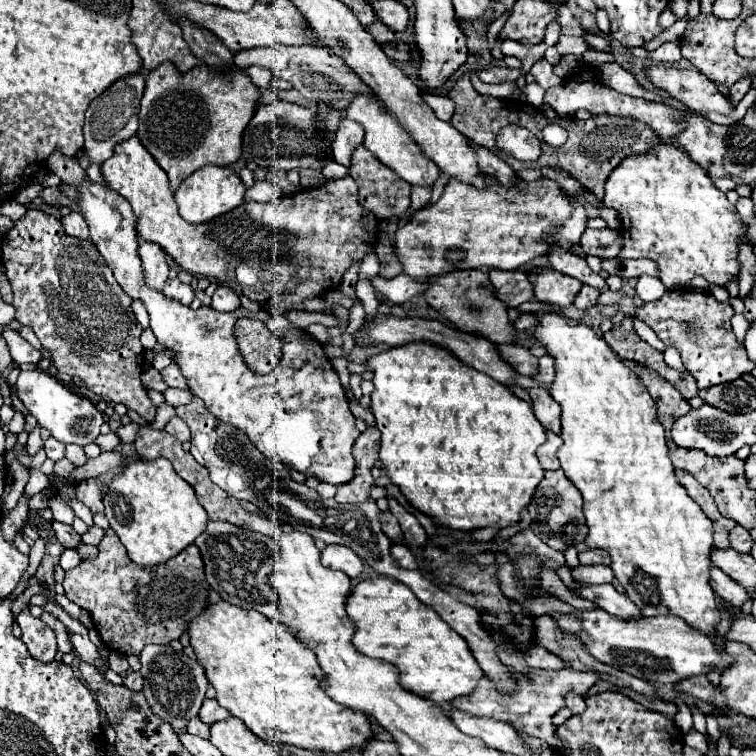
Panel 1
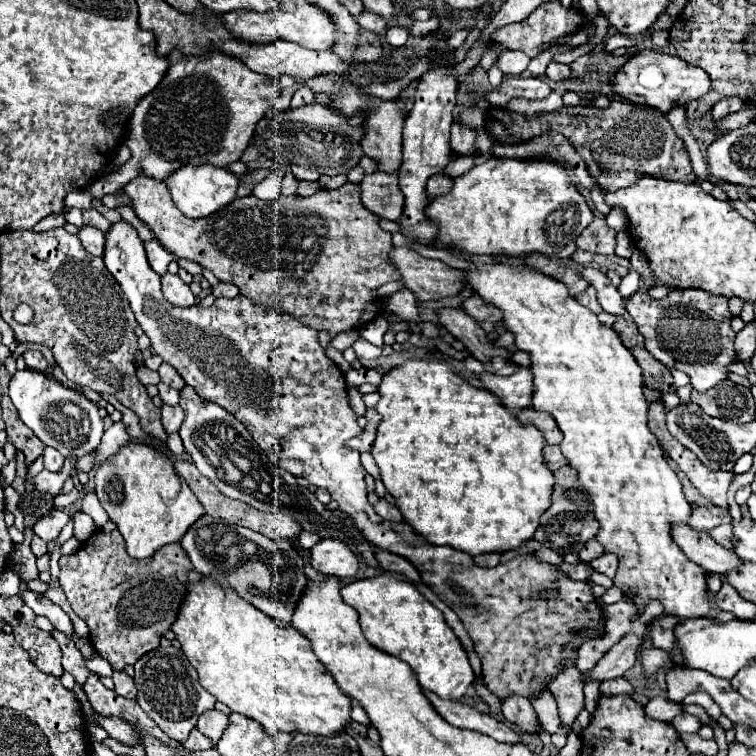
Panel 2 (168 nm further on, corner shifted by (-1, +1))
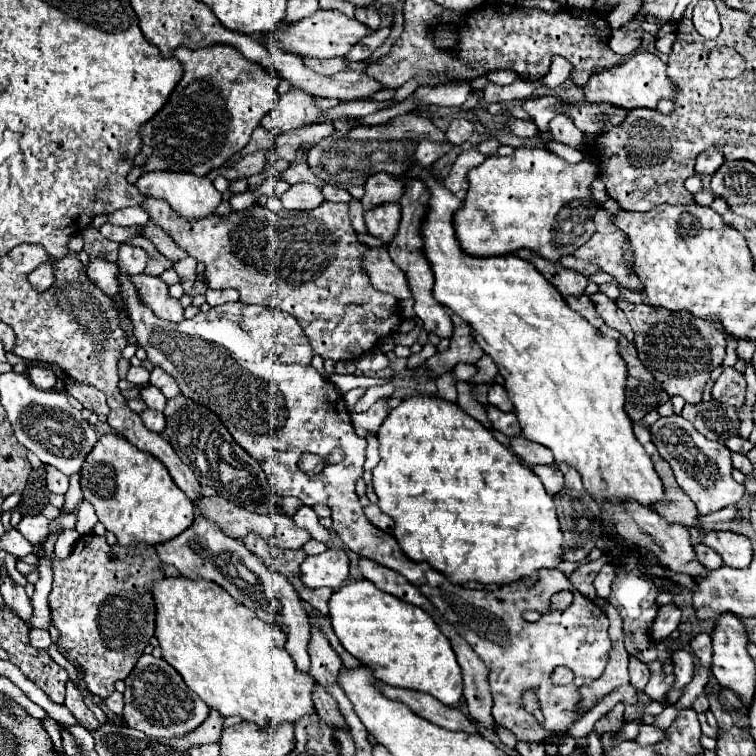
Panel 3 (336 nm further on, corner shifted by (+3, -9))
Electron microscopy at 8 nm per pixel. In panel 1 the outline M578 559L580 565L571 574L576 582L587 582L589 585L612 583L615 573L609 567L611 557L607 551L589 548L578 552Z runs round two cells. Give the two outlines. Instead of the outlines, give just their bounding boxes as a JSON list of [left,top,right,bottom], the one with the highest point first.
[[578,548,611,566],[571,564,615,585]]

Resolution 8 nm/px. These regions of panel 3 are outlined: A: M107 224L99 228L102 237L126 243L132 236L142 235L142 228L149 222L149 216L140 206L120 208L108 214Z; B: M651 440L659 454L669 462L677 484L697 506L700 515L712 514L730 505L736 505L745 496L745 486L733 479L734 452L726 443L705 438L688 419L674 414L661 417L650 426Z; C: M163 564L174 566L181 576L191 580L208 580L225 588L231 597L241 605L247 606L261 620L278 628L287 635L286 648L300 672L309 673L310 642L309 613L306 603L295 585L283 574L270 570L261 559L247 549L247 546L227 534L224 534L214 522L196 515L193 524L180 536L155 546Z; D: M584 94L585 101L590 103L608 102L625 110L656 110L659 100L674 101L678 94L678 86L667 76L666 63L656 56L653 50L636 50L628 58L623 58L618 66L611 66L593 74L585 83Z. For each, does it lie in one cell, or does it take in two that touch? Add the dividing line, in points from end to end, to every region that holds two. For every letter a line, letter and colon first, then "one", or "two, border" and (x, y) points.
A: two, border (108, 222), (122, 227), (142, 227)
B: one
C: one
D: one

